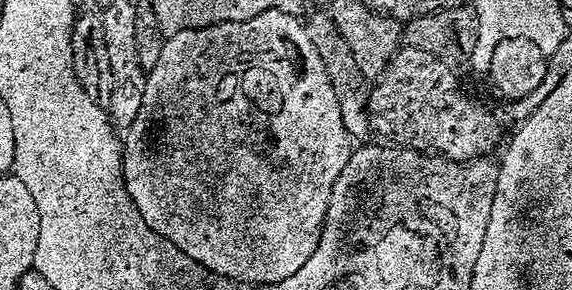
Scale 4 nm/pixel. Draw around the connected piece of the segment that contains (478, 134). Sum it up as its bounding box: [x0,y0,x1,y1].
[368,46,501,163]

